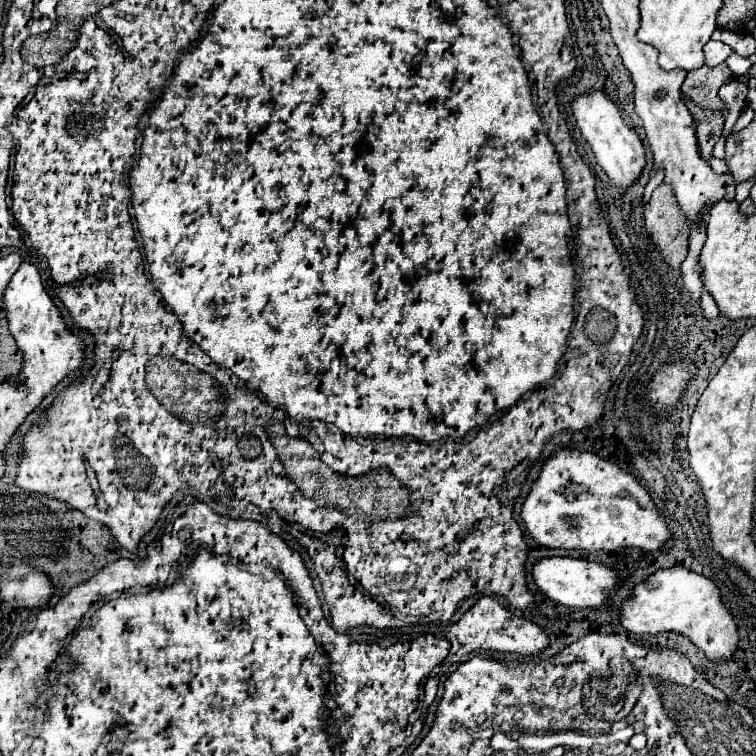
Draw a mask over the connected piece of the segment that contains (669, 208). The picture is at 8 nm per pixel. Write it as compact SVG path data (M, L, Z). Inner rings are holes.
M661 184L651 200L645 204L645 234L655 246L657 254L681 266L687 256L687 240L689 240L689 224L681 218L681 212L673 200L673 192Z

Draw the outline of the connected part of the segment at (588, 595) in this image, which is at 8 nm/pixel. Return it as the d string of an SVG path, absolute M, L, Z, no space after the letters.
M551 556L551 558L541 558L533 564L531 570L535 586L555 604L563 606L573 606L573 608L599 608L603 606L607 598L607 590L613 588L619 582L617 572L595 564L587 560L577 560L577 558L565 558L565 556Z

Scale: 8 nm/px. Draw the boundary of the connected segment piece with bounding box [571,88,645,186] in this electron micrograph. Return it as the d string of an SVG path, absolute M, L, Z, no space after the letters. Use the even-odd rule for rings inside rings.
M593 88L571 100L571 112L577 120L577 126L583 134L583 138L589 142L599 166L619 186L629 186L645 166L645 150L643 150L643 144L641 144L637 132L623 122L619 108L611 100L611 96L607 96L607 92L603 88Z

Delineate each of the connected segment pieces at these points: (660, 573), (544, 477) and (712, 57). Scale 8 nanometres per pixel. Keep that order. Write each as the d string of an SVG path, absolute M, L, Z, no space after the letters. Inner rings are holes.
M683 566L661 568L645 582L633 586L629 598L625 598L619 606L619 624L627 632L635 634L657 634L667 630L679 632L689 636L691 642L711 660L731 658L737 646L737 626L727 608L721 604L719 588L709 578Z
M561 446L545 460L537 480L533 482L523 506L521 520L527 532L539 546L565 548L565 550L615 550L615 548L641 548L657 550L671 534L665 520L655 510L651 496L637 484L637 480L619 466L577 448Z
M709 40L703 48L705 55L705 64L709 67L719 66L723 64L731 54L735 54L735 50L725 44L725 42L715 42L715 40Z

